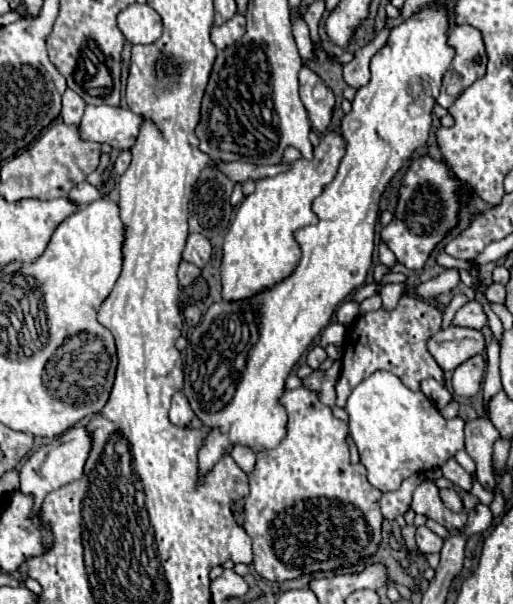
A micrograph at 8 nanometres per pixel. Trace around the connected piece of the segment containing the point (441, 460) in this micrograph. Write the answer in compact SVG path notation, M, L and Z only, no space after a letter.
M374 372L362 380L346 402L350 416L350 436L360 452L360 462L368 470L368 482L380 492L394 492L414 472L444 466L464 448L464 420L446 420L422 392L408 390L398 376Z

